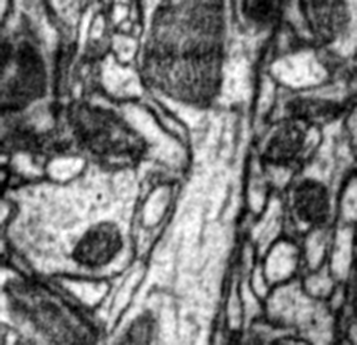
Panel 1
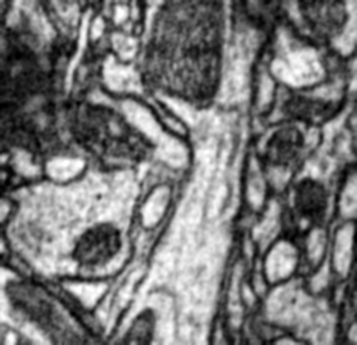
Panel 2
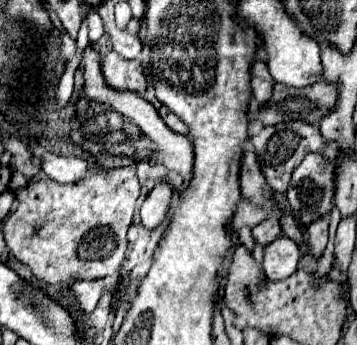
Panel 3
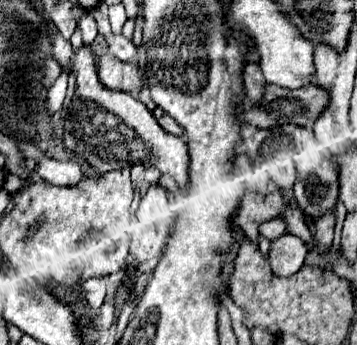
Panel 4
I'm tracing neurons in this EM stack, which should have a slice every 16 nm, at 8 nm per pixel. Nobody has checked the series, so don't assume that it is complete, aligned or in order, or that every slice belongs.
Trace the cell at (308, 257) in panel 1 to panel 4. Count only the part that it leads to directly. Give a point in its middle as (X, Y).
(324, 228)

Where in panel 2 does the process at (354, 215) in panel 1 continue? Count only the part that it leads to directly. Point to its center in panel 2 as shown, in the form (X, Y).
(352, 197)

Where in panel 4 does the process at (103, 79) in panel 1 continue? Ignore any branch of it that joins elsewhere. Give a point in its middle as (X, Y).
(114, 75)

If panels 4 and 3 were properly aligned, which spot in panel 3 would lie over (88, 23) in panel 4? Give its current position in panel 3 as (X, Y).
(94, 20)

